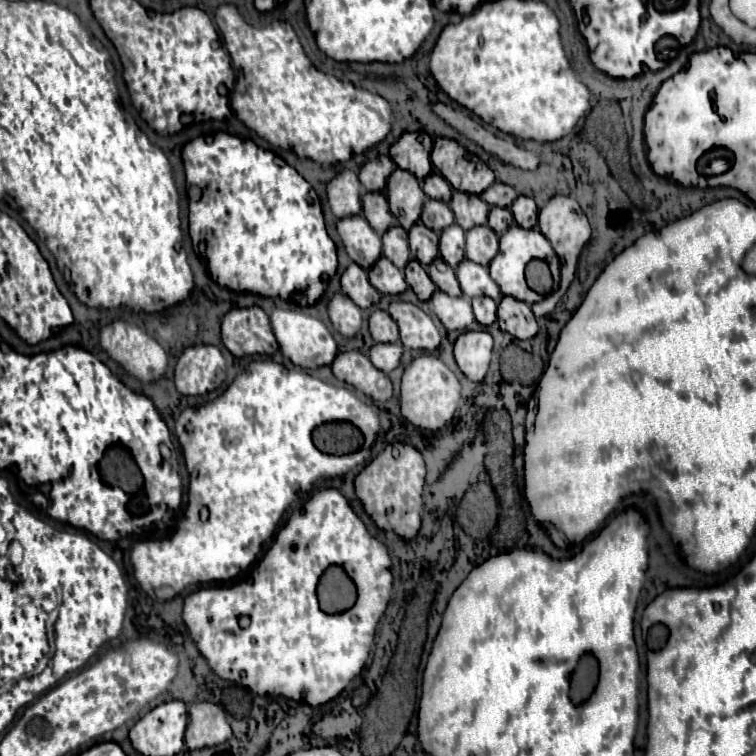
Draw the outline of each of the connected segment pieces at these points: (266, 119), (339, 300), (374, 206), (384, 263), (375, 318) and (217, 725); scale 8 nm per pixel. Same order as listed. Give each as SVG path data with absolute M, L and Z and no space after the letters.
M226 3L214 9L214 23L236 71L230 107L262 139L328 167L352 153L364 153L388 135L390 103L380 95L318 71L288 21L252 27L242 19L236 5Z
M336 293L328 303L328 315L338 333L352 337L362 325L362 309L344 293Z
M368 191L362 197L362 213L368 219L368 223L372 225L372 229L376 233L384 233L388 227L392 227L396 223L396 219L392 217L390 209L388 209L388 201L386 195L380 191Z
M384 255L370 267L368 277L370 277L370 283L384 295L400 295L408 289L404 273Z
M376 309L370 315L368 323L370 323L370 335L374 337L376 343L396 343L398 341L398 325L386 311Z
M200 701L190 707L190 721L186 729L188 749L218 745L228 741L230 737L232 737L232 729L226 721L226 711L222 705Z

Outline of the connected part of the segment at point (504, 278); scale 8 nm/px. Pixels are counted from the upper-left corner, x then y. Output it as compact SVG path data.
M512 225L508 227L502 235L500 235L500 249L496 253L496 257L492 259L490 263L490 277L498 283L502 295L510 295L510 297L516 297L528 305L536 303L536 301L542 301L542 295L538 295L536 291L532 291L528 285L526 285L526 279L524 279L524 267L530 259L544 259L544 261L550 261L550 259L556 259L556 253L552 249L552 245L548 243L548 239L538 231L538 229L522 229L520 225Z

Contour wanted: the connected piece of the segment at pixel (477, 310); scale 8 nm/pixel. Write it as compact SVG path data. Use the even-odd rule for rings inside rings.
M476 297L472 301L476 321L482 325L490 325L496 321L496 301L490 297Z

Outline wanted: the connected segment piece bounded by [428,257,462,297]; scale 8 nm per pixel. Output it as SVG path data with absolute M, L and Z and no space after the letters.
M436 257L430 265L428 265L428 275L430 279L436 283L436 287L452 297L458 297L462 295L460 291L460 285L458 285L458 279L454 275L454 269L442 259L442 257Z

